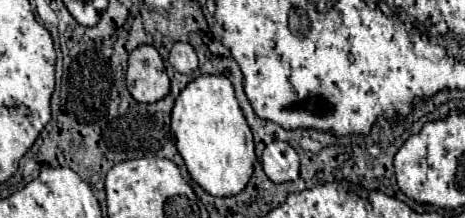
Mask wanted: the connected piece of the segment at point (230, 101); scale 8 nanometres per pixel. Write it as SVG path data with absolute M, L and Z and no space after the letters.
M199 76L181 90L171 114L171 134L189 176L207 194L229 198L247 186L257 160L253 134L225 76Z

